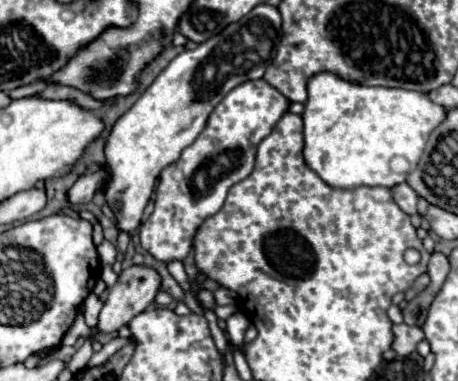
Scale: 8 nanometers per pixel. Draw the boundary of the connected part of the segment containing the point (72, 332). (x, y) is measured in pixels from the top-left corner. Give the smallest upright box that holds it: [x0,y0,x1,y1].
[64,312,92,346]

